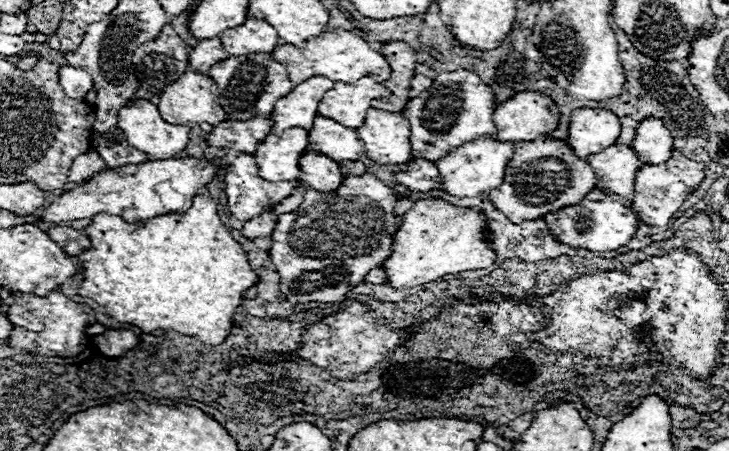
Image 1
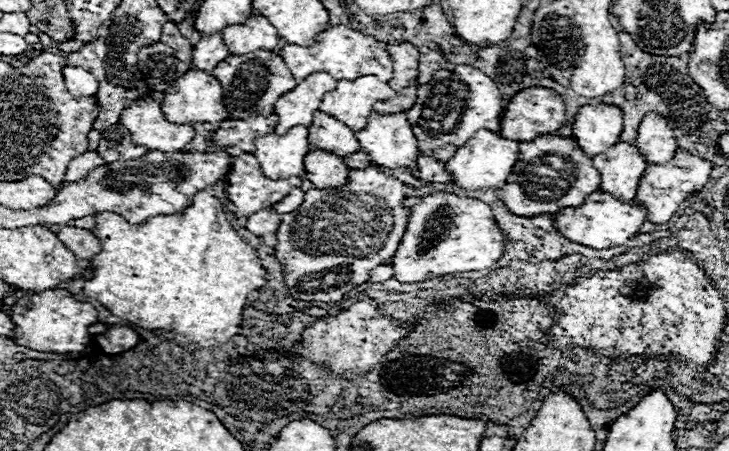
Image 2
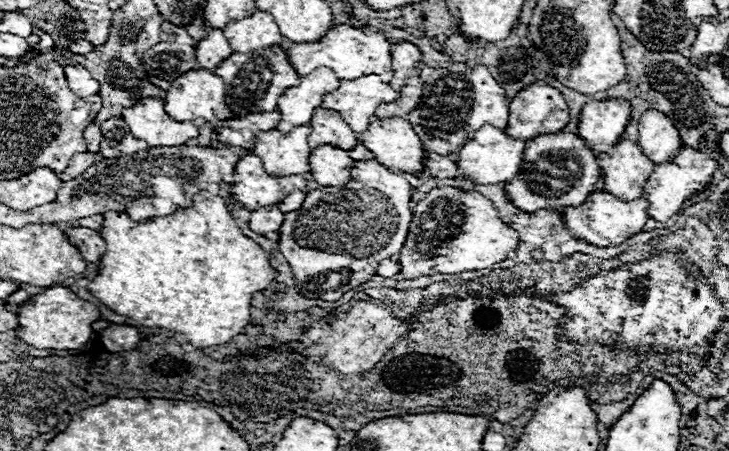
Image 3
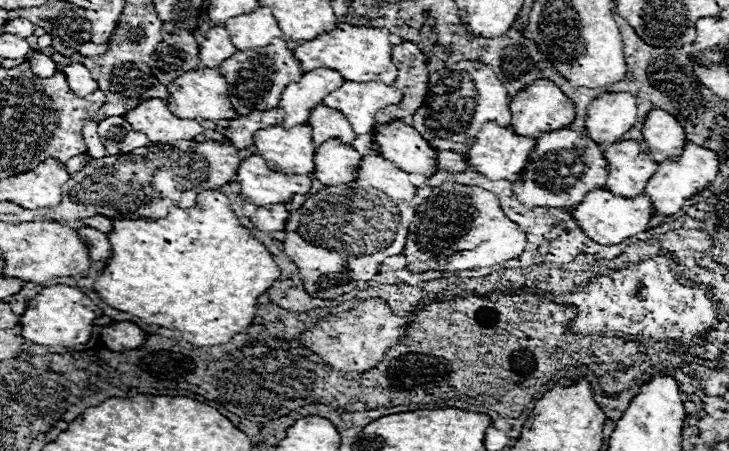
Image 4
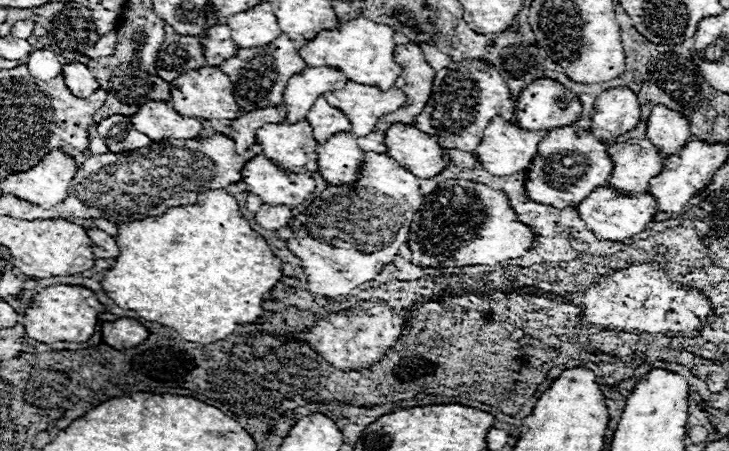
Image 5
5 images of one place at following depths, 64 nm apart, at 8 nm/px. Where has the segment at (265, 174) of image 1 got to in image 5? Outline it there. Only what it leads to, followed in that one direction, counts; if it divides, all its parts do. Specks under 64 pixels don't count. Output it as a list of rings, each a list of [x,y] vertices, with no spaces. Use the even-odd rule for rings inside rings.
[[[302,120],[300,124],[264,124],[256,132],[256,142],[264,146],[264,156],[278,168],[296,172],[318,172],[318,142],[314,140],[312,126]]]

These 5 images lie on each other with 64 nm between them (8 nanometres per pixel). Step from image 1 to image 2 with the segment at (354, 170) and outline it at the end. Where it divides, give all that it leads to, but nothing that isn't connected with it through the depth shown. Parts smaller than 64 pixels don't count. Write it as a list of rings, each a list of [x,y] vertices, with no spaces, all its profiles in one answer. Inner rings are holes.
[[[356,152],[356,156],[346,156],[344,158],[348,168],[366,168],[366,164],[370,164],[370,156],[366,152]]]

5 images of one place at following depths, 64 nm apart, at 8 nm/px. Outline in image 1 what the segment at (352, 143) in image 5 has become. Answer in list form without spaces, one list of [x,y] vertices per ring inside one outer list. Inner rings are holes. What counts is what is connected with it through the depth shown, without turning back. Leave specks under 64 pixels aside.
[[[308,150],[300,158],[300,182],[306,182],[310,188],[318,192],[330,192],[338,188],[344,180],[344,174],[340,172],[340,164],[334,162],[328,156],[322,156],[320,152]]]

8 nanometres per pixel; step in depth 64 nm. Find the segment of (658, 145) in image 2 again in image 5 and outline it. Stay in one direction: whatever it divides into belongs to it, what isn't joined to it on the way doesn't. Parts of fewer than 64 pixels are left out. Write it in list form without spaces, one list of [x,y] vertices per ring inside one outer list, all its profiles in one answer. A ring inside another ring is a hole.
[[[654,106],[652,114],[648,118],[648,128],[646,128],[646,138],[660,148],[664,156],[676,154],[690,138],[690,124],[688,120],[666,106]]]

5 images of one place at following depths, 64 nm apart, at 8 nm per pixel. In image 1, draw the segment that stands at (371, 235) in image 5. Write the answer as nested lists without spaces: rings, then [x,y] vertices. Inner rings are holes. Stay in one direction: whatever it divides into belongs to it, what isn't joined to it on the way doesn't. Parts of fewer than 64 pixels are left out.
[[[368,172],[362,176],[346,176],[342,186],[332,192],[318,192],[312,188],[306,190],[300,208],[296,212],[278,216],[278,224],[272,232],[274,244],[270,248],[270,260],[276,264],[276,270],[280,274],[280,292],[286,296],[286,300],[290,300],[290,304],[340,302],[346,292],[362,284],[366,274],[372,268],[382,266],[384,260],[392,254],[394,234],[400,228],[400,216],[394,214],[396,202],[396,188]]]

